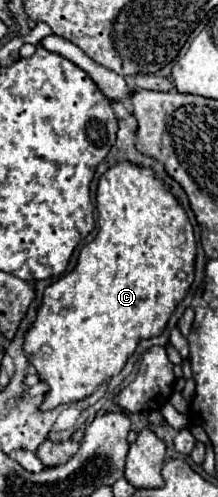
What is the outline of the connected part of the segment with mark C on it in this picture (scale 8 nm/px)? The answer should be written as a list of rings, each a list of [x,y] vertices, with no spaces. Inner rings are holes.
[[[130,162],[108,168],[98,182],[96,210],[96,238],[80,250],[74,270],[44,290],[36,320],[26,330],[28,340],[24,340],[22,346],[24,354],[38,370],[40,380],[48,384],[40,410],[52,410],[60,404],[84,400],[94,394],[104,380],[116,376],[142,338],[158,336],[164,330],[170,314],[186,296],[194,280],[196,240],[192,224],[166,184],[154,178],[152,170],[138,168]],[[178,272],[184,272],[186,278],[180,280]]]

